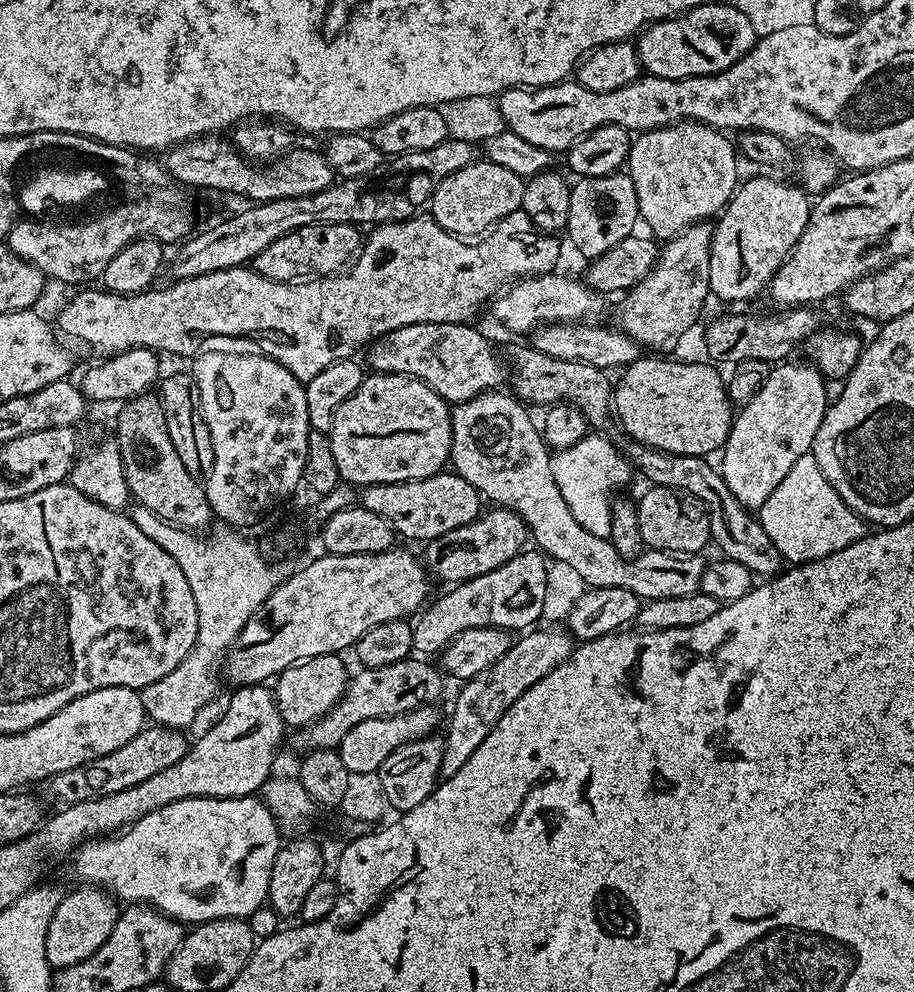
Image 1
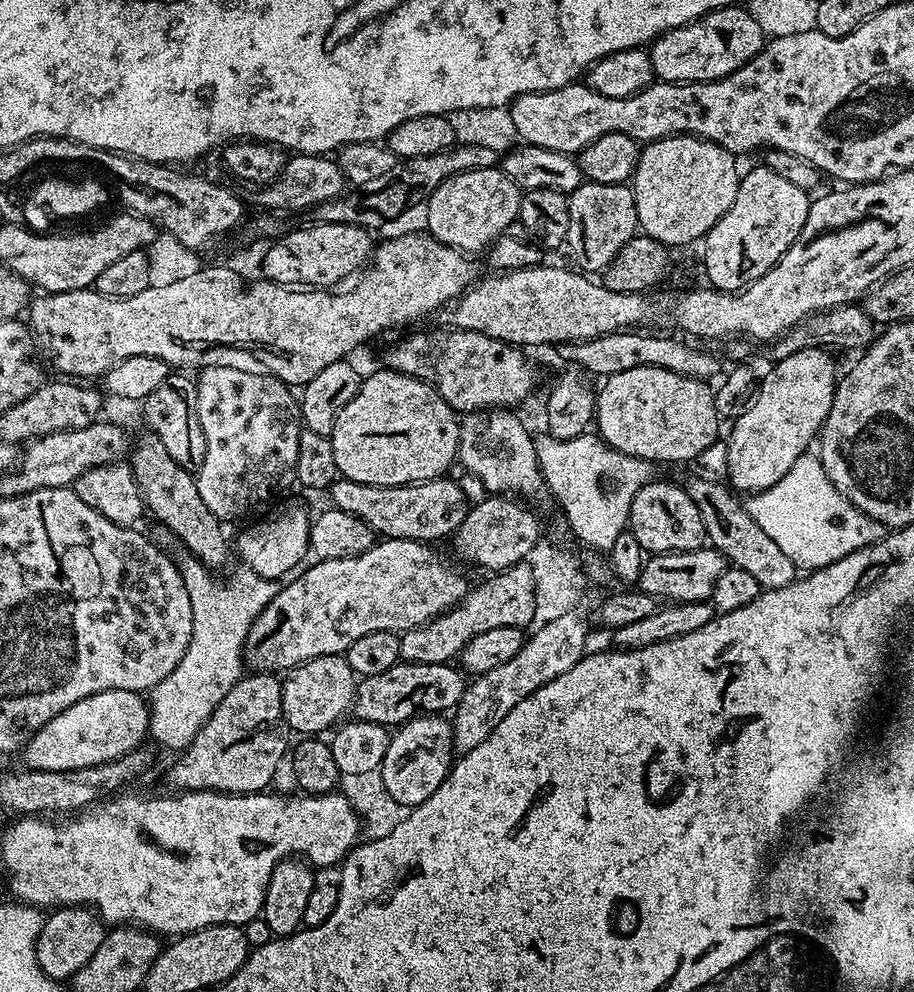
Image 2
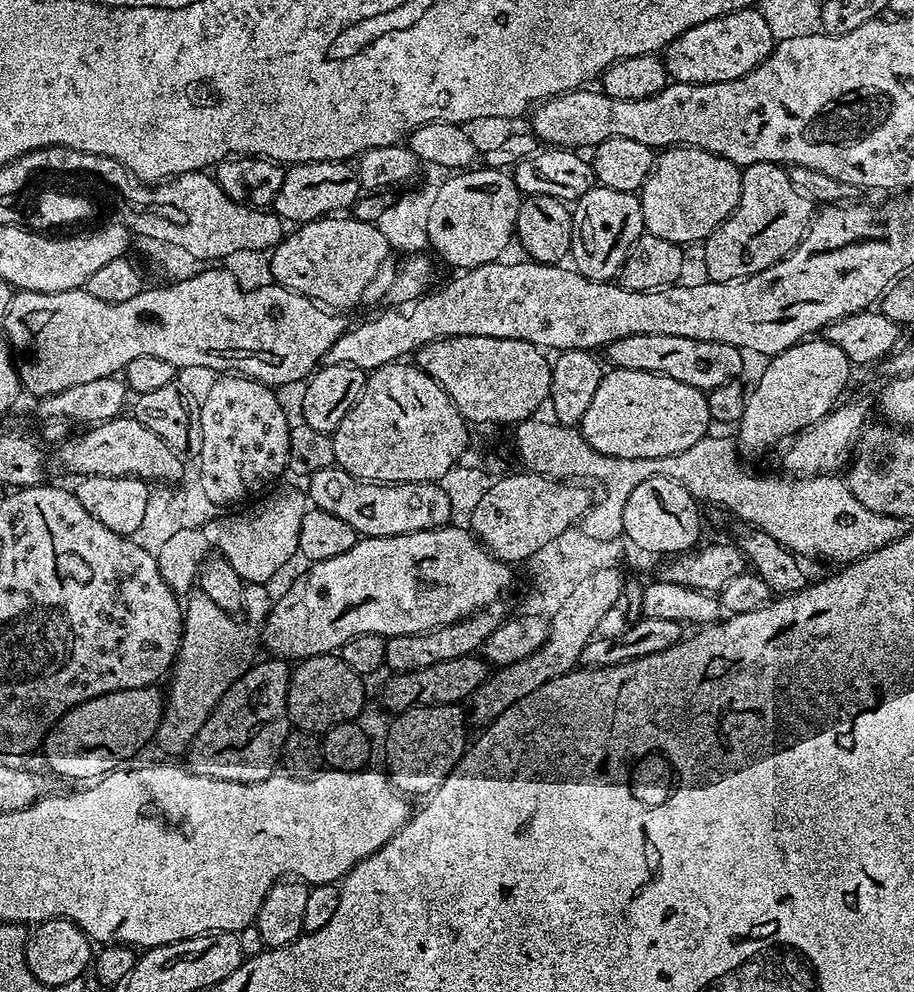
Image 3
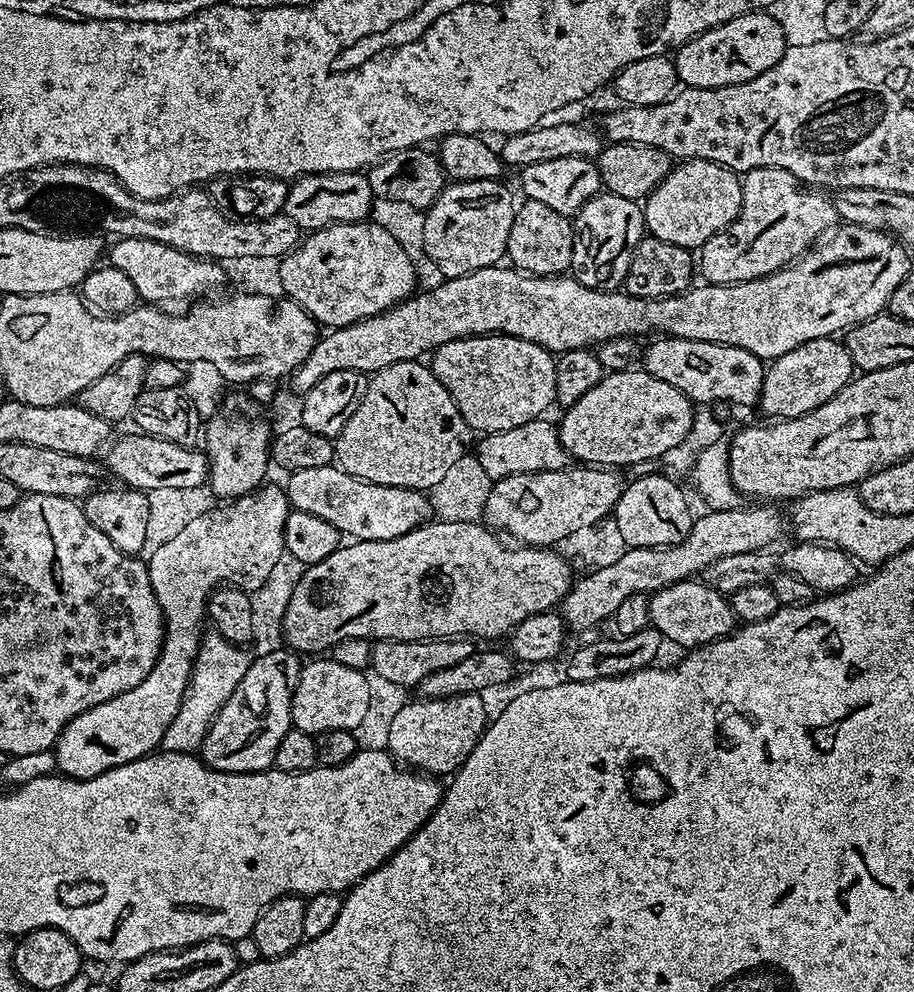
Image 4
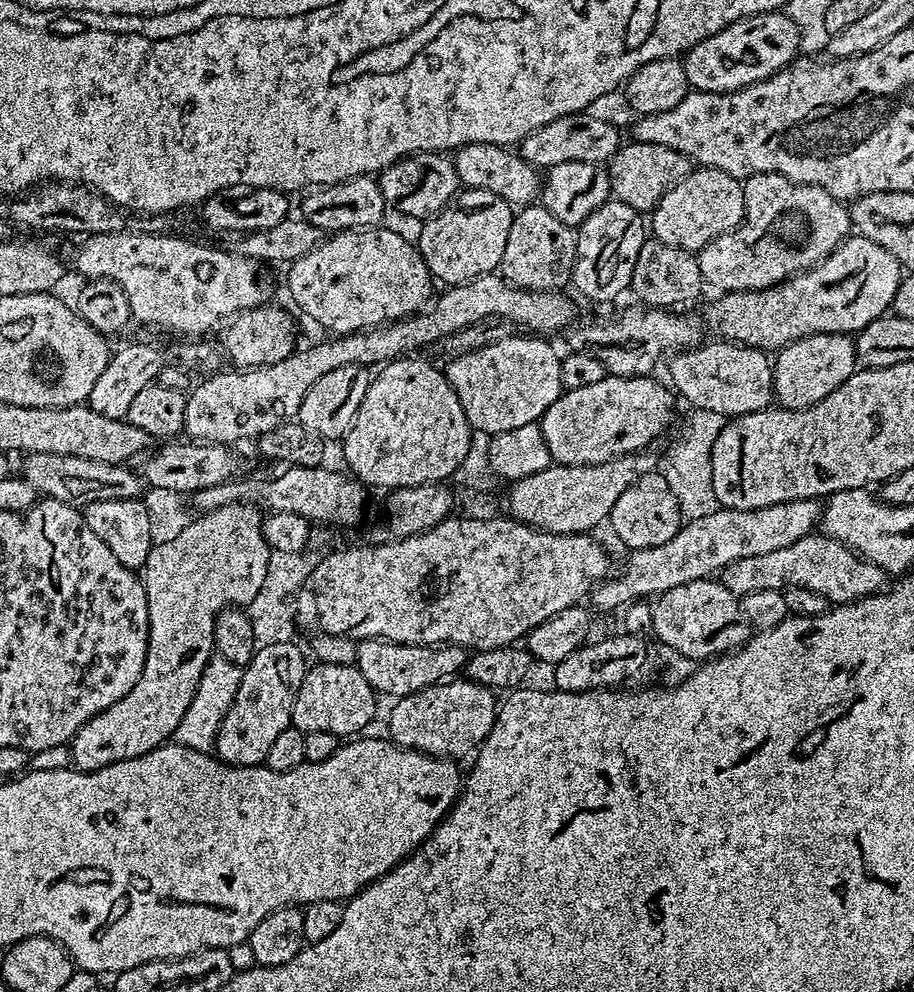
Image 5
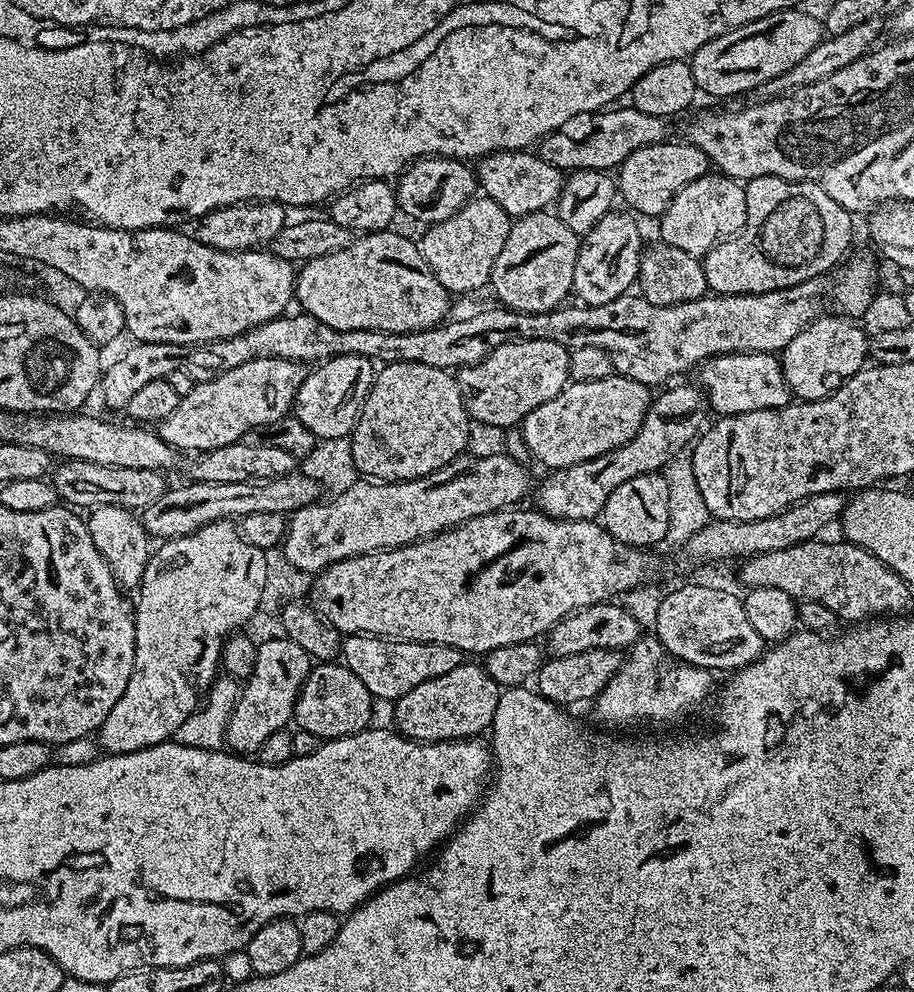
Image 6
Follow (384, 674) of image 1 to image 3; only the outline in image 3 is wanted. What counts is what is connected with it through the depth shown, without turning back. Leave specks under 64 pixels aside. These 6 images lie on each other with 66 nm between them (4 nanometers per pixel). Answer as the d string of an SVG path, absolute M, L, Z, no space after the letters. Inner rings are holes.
M473 654L462 658L450 658L450 662L434 662L422 670L397 672L384 688L384 704L389 713L399 714L411 708L463 705L488 680L490 665L483 655Z

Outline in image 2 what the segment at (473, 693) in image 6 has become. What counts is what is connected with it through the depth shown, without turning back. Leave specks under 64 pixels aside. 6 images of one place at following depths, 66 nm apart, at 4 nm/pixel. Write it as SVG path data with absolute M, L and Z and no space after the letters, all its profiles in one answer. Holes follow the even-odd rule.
M421 714L413 716L391 733L379 772L391 798L413 809L426 802L426 798L442 786L453 763L451 723L440 714Z

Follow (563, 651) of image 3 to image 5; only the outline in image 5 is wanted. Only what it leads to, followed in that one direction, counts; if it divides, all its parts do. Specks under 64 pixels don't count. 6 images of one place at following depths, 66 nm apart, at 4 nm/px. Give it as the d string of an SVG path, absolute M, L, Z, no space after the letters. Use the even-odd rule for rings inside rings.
M819 499L791 500L758 510L717 507L716 511L705 517L687 521L680 533L670 538L670 542L653 548L635 549L623 561L624 576L609 575L593 587L590 593L591 607L597 613L612 612L615 608L620 610L633 602L655 598L666 590L674 590L674 586L686 586L686 582L715 577L720 569L730 566L730 562L738 562L738 558L770 554L770 550L794 546L798 538L813 535L821 515L822 504Z

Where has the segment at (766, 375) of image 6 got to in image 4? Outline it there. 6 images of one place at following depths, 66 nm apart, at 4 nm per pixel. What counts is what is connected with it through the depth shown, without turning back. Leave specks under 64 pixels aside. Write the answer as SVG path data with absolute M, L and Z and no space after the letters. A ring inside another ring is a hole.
M671 334L653 340L656 341L644 352L643 371L649 372L654 378L662 378L662 382L670 382L670 386L682 390L682 394L686 394L697 405L755 405L759 401L766 364L750 354L750 350L705 340L678 338Z

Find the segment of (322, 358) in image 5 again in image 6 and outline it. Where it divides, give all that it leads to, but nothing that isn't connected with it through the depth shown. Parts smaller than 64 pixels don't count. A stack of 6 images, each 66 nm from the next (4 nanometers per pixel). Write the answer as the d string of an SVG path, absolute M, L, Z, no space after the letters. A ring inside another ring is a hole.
M258 358L242 362L242 366L234 366L213 380L196 382L189 393L181 396L174 414L159 421L160 436L170 447L185 448L188 454L243 441L246 430L266 426L266 422L278 422L278 418L293 411L305 375L305 365L298 360Z

